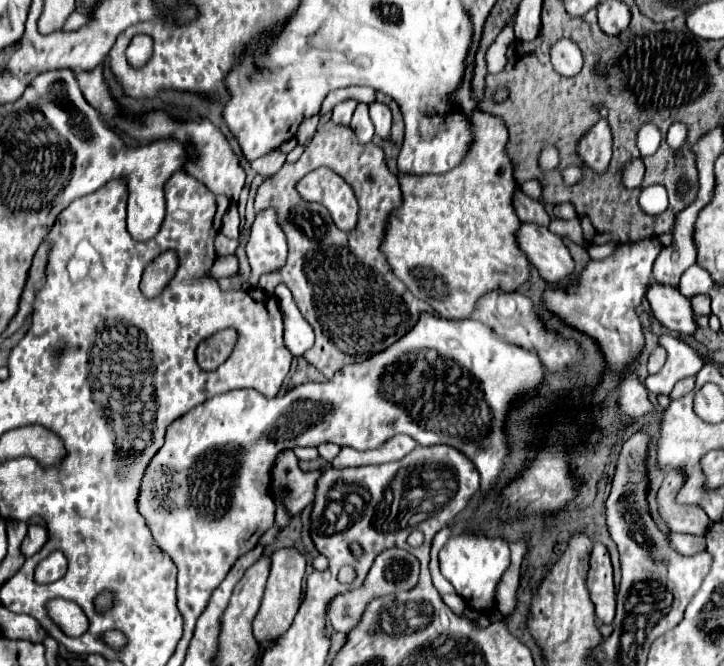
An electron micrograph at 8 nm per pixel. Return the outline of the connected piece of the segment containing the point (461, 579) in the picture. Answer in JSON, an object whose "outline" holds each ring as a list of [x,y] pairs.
{"outline":[[[477,534],[455,536],[451,538],[443,550],[439,552],[441,574],[453,584],[455,592],[463,596],[463,600],[477,612],[491,612],[495,610],[495,588],[509,568],[509,546],[501,540],[491,540]]]}

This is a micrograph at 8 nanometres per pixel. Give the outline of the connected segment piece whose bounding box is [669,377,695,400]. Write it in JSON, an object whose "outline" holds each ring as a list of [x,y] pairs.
{"outline":[[[695,377],[685,378],[677,382],[672,392],[670,393],[669,397],[671,400],[678,399],[687,394],[688,392],[690,392],[691,390],[693,390],[694,387],[695,387]]]}

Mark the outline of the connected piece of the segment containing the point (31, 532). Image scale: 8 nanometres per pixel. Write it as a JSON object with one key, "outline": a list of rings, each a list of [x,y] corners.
{"outline":[[[29,526],[27,536],[21,544],[21,552],[25,558],[29,558],[31,554],[35,554],[43,544],[47,542],[47,530],[43,526]]]}

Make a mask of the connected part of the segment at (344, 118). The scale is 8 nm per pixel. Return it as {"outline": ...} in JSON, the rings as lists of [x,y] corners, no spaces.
{"outline":[[[345,100],[345,102],[339,102],[335,108],[333,108],[333,120],[339,122],[339,124],[349,124],[351,122],[351,116],[357,108],[357,100]]]}

